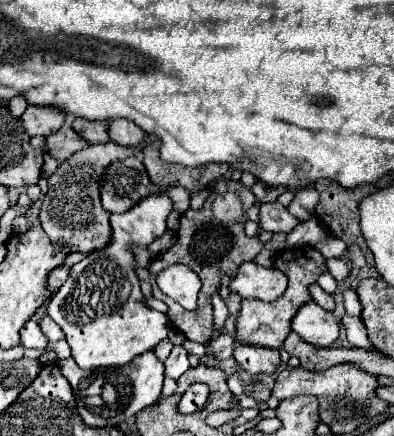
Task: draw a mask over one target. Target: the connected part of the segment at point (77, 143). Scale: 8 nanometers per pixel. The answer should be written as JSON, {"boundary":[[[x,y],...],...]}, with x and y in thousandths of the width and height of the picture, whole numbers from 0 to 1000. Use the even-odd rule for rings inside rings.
{"boundary":[[[175,271],[140,307],[119,312],[119,339],[114,339],[114,349],[124,358],[135,358],[140,367],[160,372],[175,358],[185,358],[190,349],[211,344],[216,335],[221,335],[221,326],[201,307],[190,307],[190,298],[180,294],[180,271]]]}

